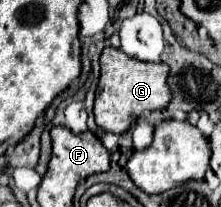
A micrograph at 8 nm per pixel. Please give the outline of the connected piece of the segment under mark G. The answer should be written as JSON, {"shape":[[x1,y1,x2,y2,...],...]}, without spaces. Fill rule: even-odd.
{"shape":[[105,48,101,52,101,78,95,96,95,122,105,132,123,134,127,132,145,112,165,110,173,100,167,84,169,66,163,62,139,62,117,48]]}

